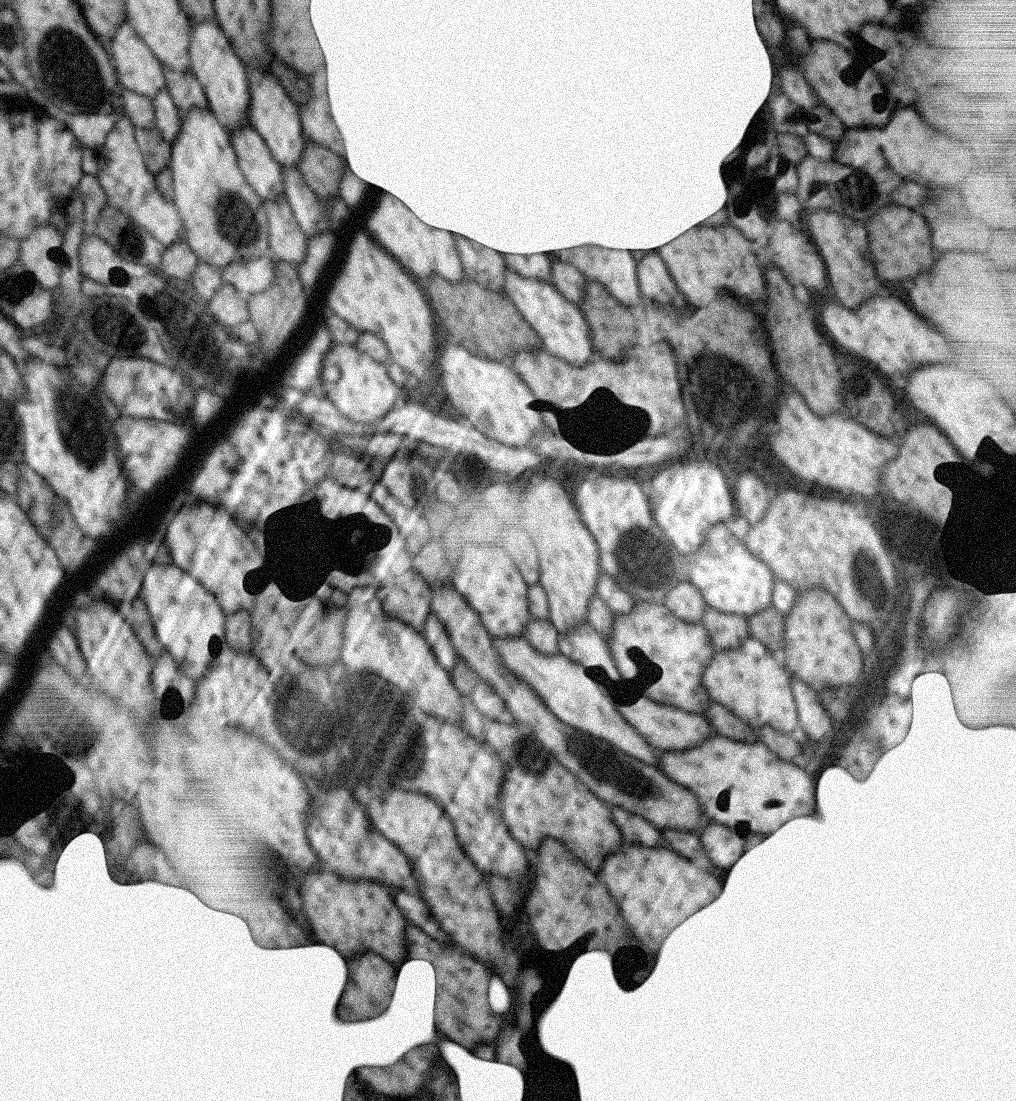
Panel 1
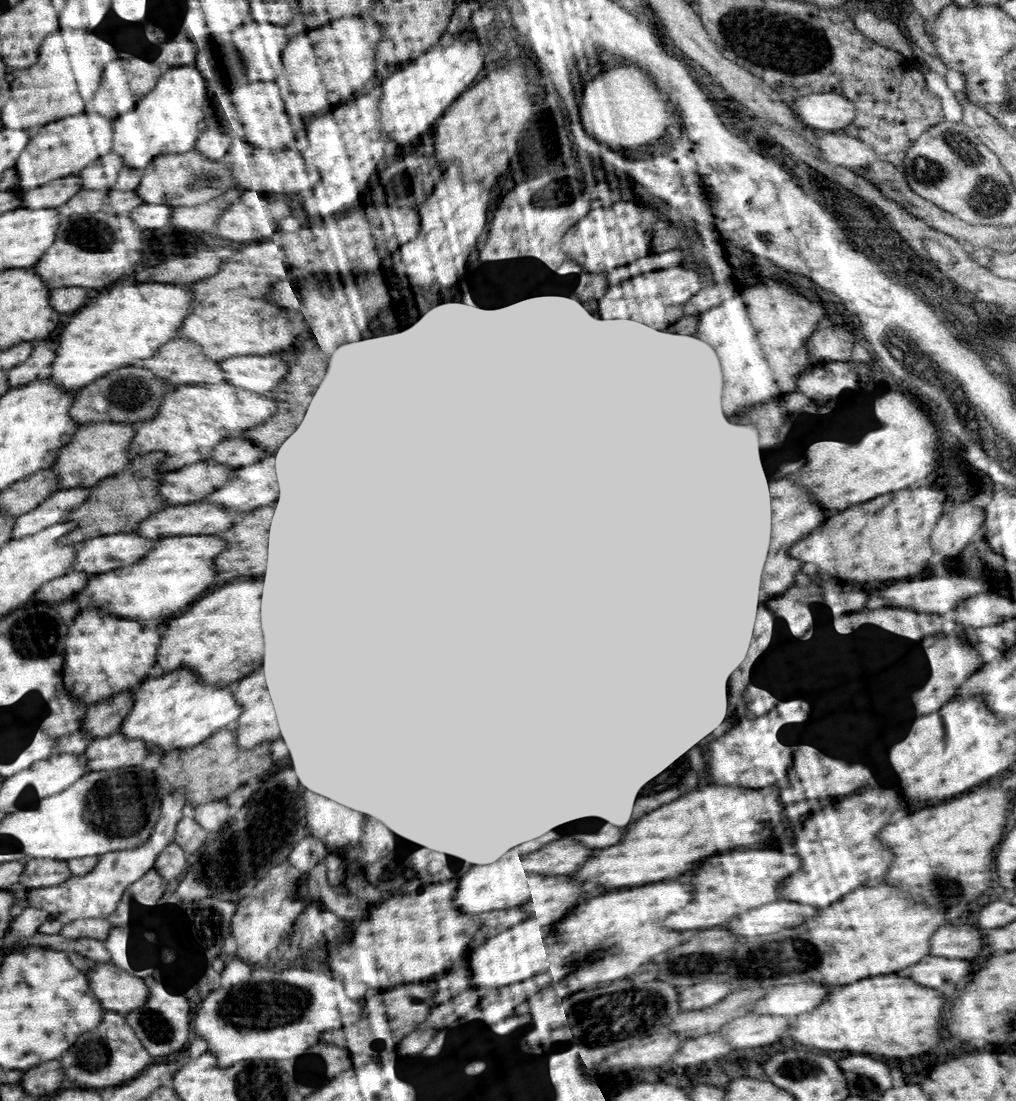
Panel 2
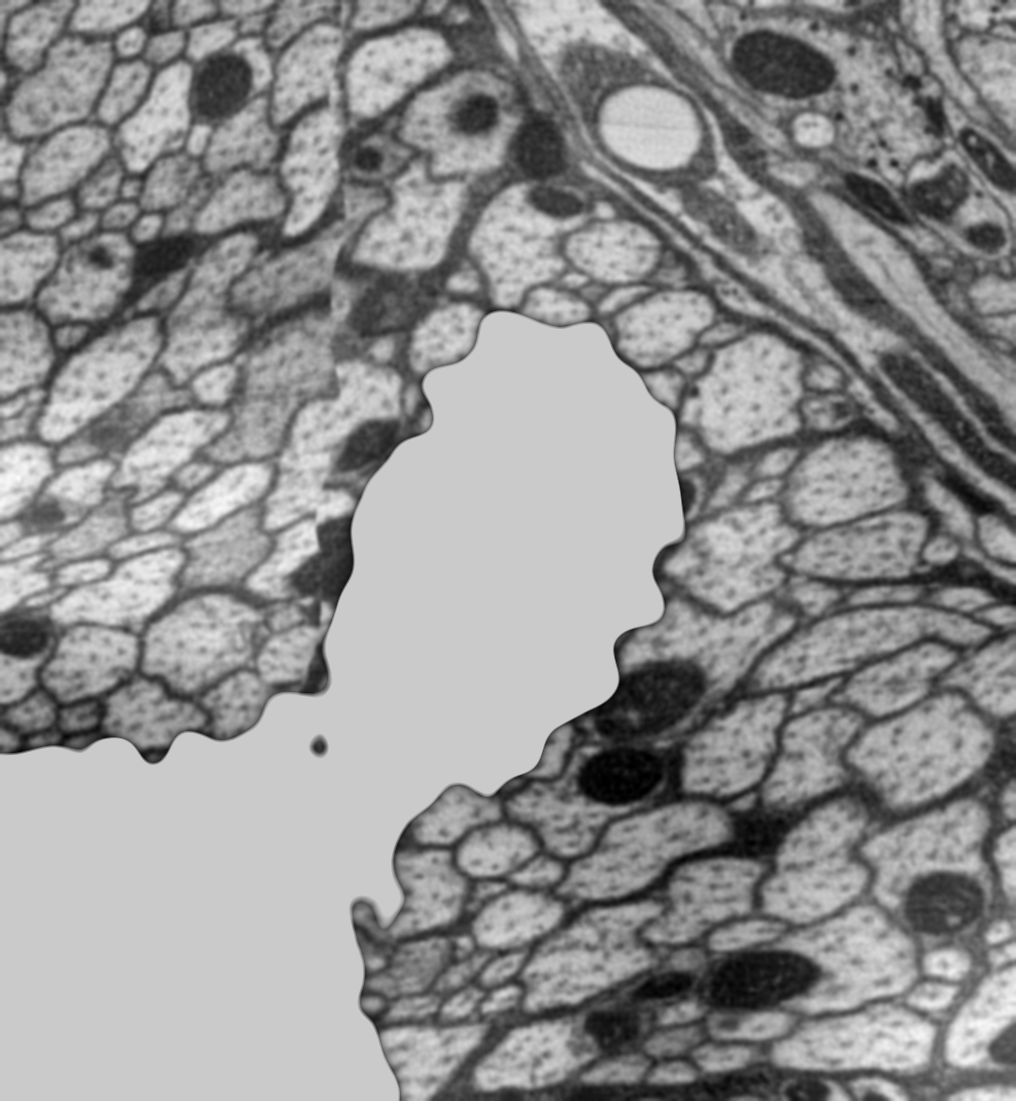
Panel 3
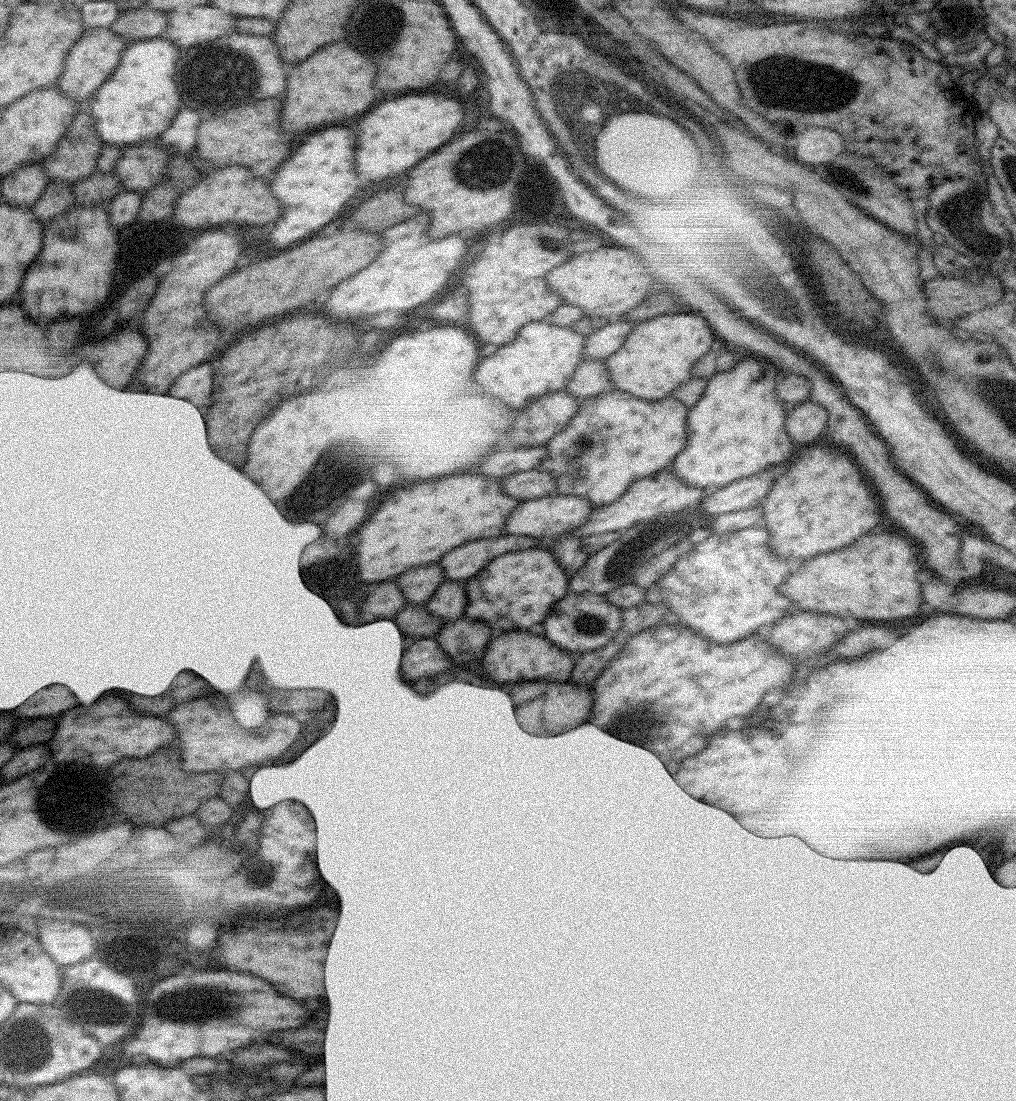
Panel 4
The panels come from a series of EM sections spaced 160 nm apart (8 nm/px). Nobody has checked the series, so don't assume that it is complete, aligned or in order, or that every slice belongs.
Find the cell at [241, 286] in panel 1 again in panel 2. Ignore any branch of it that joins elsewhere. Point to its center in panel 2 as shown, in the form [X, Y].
[98, 894]

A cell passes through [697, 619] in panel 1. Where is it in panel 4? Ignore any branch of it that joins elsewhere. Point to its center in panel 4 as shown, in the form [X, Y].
[535, 425]

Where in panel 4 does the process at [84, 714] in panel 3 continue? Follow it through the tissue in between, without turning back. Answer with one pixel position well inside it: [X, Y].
[28, 732]

